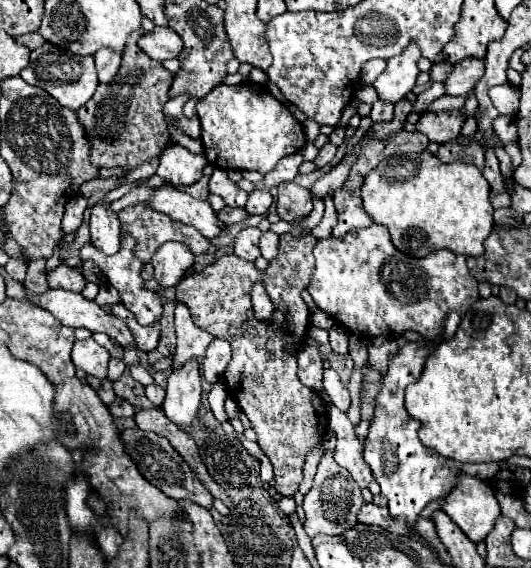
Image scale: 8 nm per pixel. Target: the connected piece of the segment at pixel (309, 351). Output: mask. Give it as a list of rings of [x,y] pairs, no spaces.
[[[301,346],[297,352],[299,364],[299,380],[303,386],[319,392],[321,390],[321,374],[323,374],[323,358],[321,352],[313,346]]]

